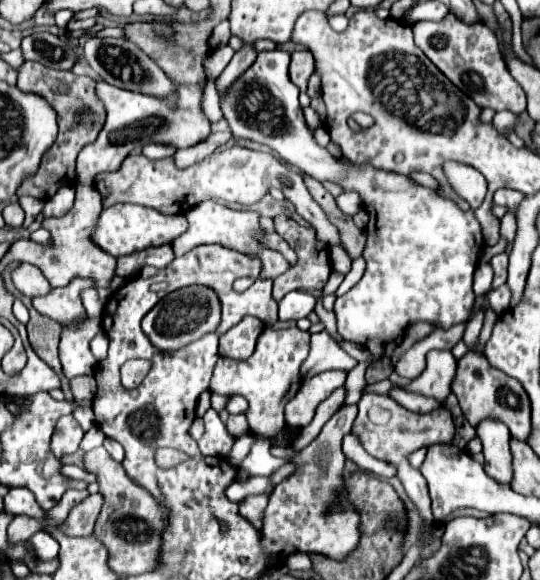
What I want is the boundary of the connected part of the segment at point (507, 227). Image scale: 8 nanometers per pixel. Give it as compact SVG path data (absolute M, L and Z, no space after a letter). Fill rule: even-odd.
M506 213L502 219L500 219L502 227L500 227L500 235L508 239L508 253L512 249L512 239L514 239L514 233L516 233L516 219L512 213Z

